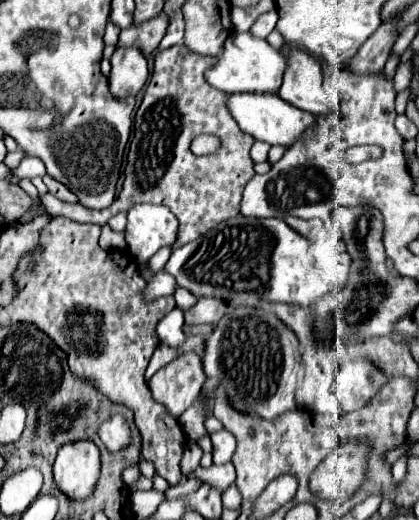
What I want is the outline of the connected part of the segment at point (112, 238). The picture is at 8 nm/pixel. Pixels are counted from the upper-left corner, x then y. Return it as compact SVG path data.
M108 224L102 227L98 243L102 249L124 249L126 247L124 233L112 233Z

